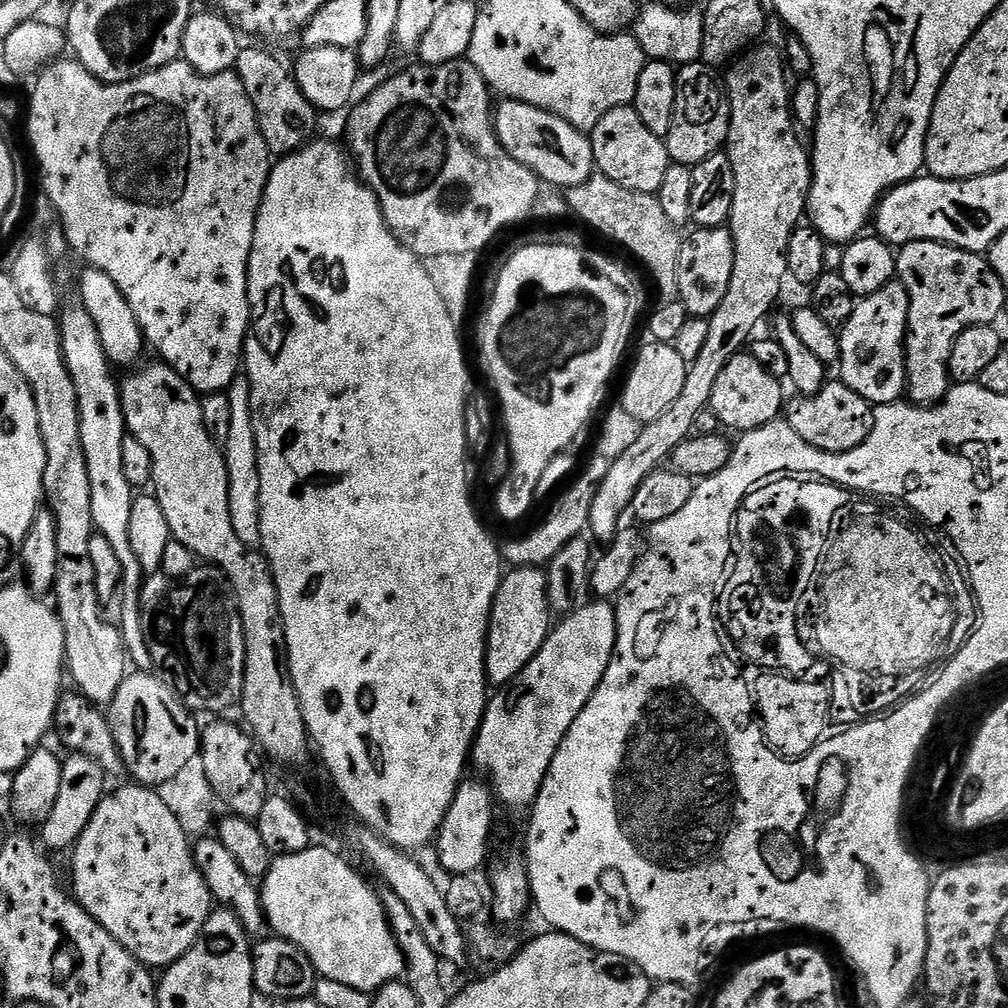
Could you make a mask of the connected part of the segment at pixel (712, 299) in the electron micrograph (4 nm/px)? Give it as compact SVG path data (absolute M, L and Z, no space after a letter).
M727 227L722 228L696 228L689 236L685 235L680 241L680 253L678 254L678 274L676 275L676 285L678 286L678 300L688 311L689 317L707 318L711 316L718 306L722 306L722 298L726 298L726 290L730 290L730 274L734 274L734 238Z

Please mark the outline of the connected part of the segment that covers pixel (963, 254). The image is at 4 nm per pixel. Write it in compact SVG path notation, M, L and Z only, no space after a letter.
M913 240L911 244L903 245L896 258L896 276L900 283L906 286L910 298L908 335L904 354L904 365L908 375L907 399L917 406L939 404L950 387L948 359L958 334L979 324L995 325L1000 311L1004 308L1006 293L1002 290L1002 282L998 274L994 274L992 265L983 255L967 252L961 248L951 248L949 244L938 244L934 240Z

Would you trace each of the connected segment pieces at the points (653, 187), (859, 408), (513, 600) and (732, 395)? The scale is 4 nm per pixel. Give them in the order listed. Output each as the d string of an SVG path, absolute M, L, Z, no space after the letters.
M621 106L601 116L590 139L599 175L618 182L618 186L626 186L626 190L655 194L660 189L670 163L668 146L661 137L646 130L646 122L638 118L635 107Z
M842 382L835 383L825 383L813 396L796 398L793 404L791 401L786 408L786 419L794 434L798 434L798 438L810 446L823 452L849 452L866 442L872 433L874 408Z
M512 568L501 579L500 589L492 603L492 620L488 623L488 650L484 653L484 669L488 671L488 683L492 686L509 684L525 666L538 654L544 645L544 639L550 631L548 616L550 609L547 602L547 578L544 568Z
M741 354L730 358L730 362L726 362L726 370L718 374L718 382L714 382L710 410L720 419L725 429L733 428L736 434L743 434L777 419L785 404L786 399L784 400L779 382L764 369L763 362Z

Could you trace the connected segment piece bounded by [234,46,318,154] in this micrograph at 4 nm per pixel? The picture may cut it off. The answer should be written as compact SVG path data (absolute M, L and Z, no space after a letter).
M244 46L240 49L234 71L240 77L244 95L254 106L269 153L287 154L309 143L313 135L312 123L318 117L318 112L302 94L295 75L289 69L287 72L270 53L263 52L260 48Z

